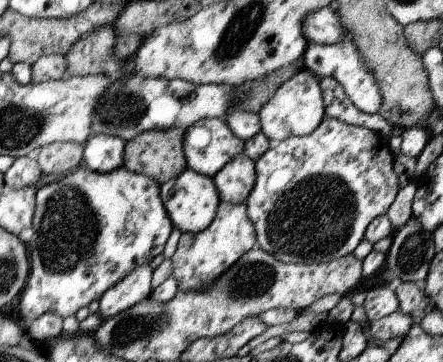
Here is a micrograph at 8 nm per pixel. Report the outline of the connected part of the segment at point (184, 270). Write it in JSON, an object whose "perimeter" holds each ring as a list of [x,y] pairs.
{"perimeter":[[[221,202],[217,208],[215,219],[201,233],[182,233],[177,250],[171,258],[173,275],[177,280],[178,291],[207,291],[231,265],[235,265],[245,253],[256,247],[256,231],[249,219],[247,204],[231,205]]]}

